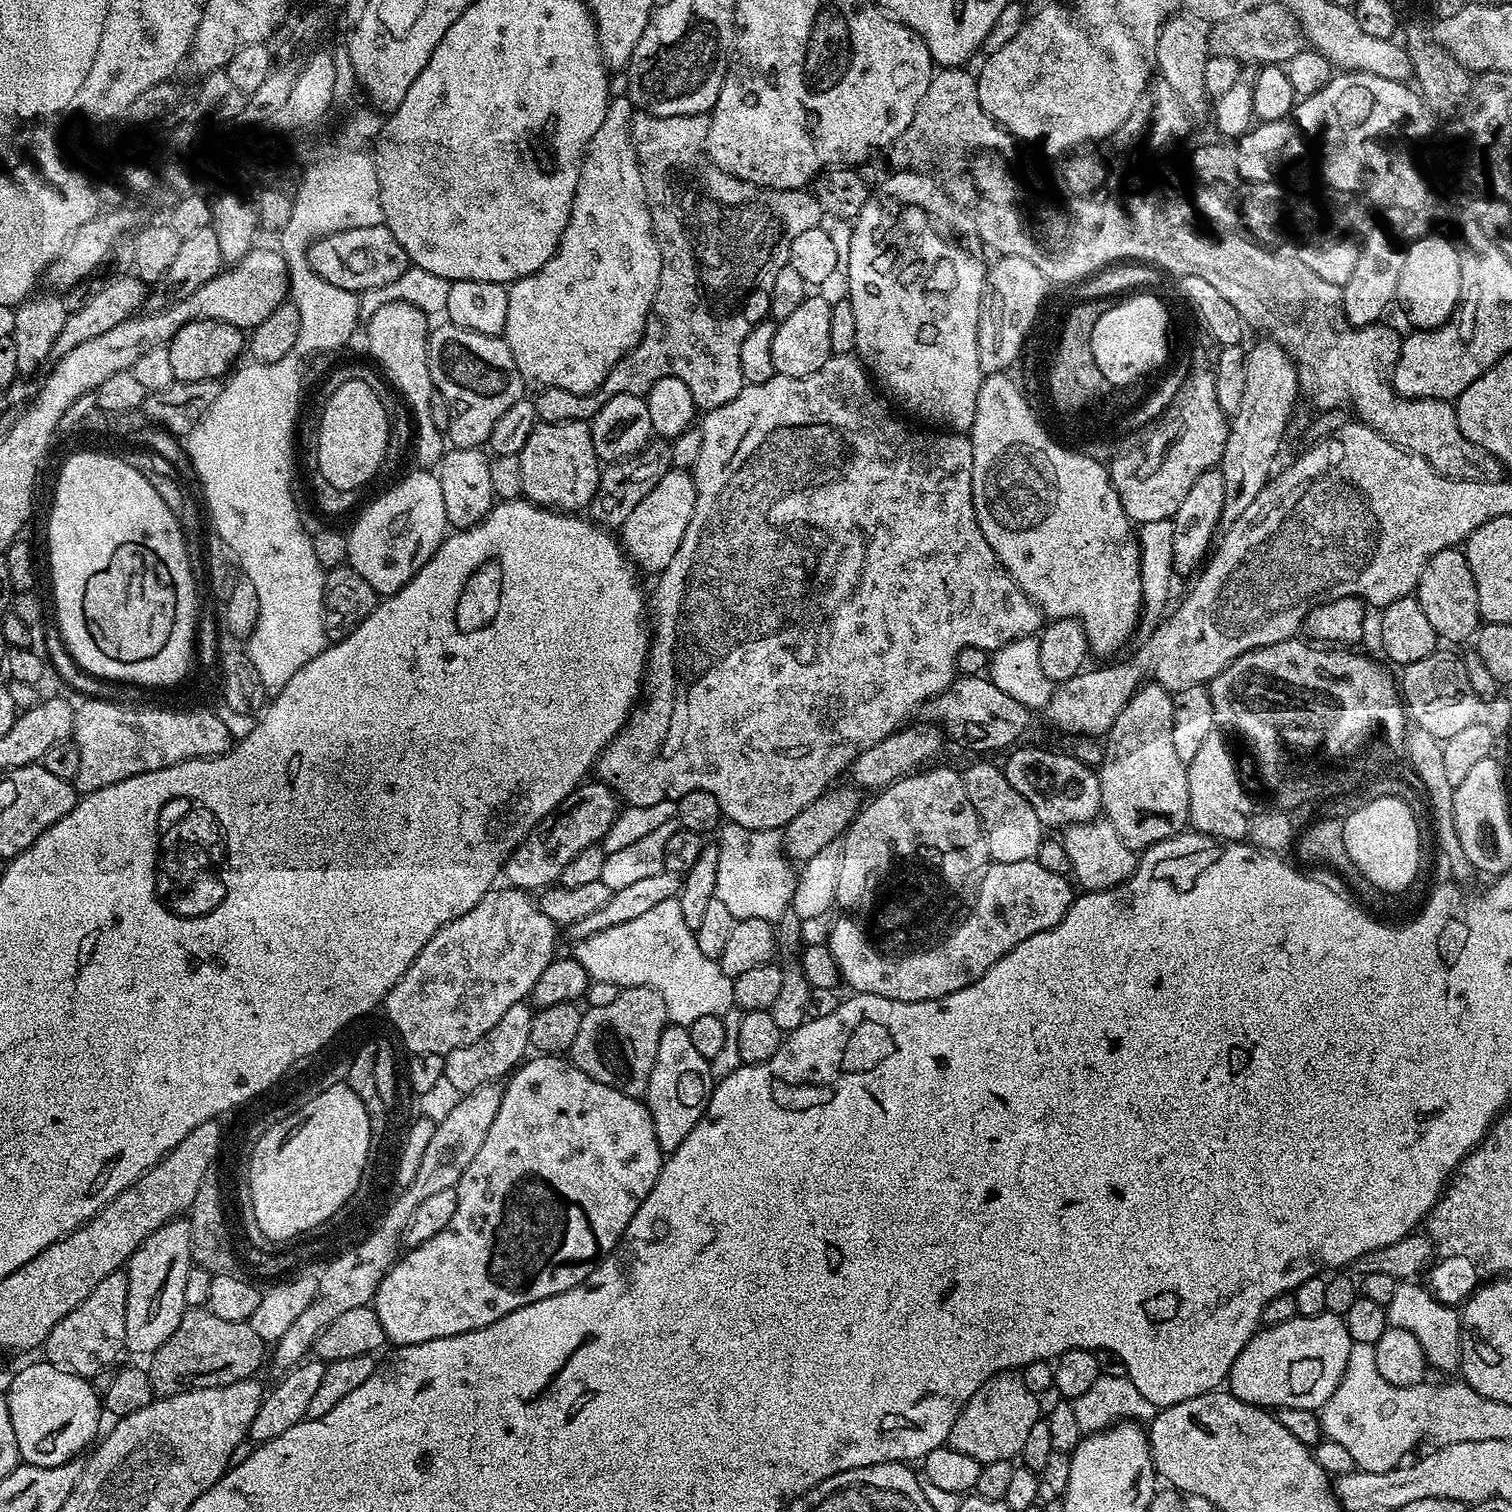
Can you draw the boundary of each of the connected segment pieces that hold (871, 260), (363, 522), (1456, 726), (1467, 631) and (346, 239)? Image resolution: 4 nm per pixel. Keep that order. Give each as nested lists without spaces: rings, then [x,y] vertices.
[[[907,170],[893,171],[893,176],[881,179],[878,187],[873,191],[870,199],[866,202],[866,206],[862,206],[862,210],[856,215],[855,221],[852,224],[852,237],[850,238],[850,258],[848,268],[848,295],[847,300],[854,306],[854,326],[856,327],[856,346],[854,349],[855,355],[858,357],[865,369],[878,381],[880,379],[879,387],[889,392],[906,411],[912,416],[917,416],[920,420],[925,420],[925,425],[935,426],[940,430],[947,430],[949,432],[958,432],[961,434],[967,433],[971,429],[974,422],[974,410],[976,409],[976,402],[978,400],[978,390],[982,381],[982,373],[980,371],[980,363],[978,362],[978,310],[980,309],[980,299],[982,298],[982,290],[984,289],[984,274],[986,271],[986,259],[984,260],[984,252],[986,253],[985,245],[982,243],[980,235],[972,231],[972,220],[968,217],[968,213],[964,212],[959,206],[948,197],[948,191],[940,185],[939,180],[931,174],[923,172],[909,172]]]
[[[415,470],[409,474],[405,480],[400,480],[393,486],[389,492],[384,492],[377,498],[373,504],[368,504],[364,508],[364,513],[357,518],[352,524],[352,529],[347,529],[348,538],[348,558],[347,567],[353,568],[358,574],[362,574],[362,578],[366,578],[366,582],[370,582],[370,586],[377,594],[384,598],[395,597],[398,590],[402,590],[402,586],[406,586],[406,582],[410,582],[418,574],[418,570],[422,570],[422,566],[426,566],[426,562],[432,555],[439,550],[440,544],[446,538],[450,525],[446,518],[446,502],[442,502],[442,486],[440,485],[439,475],[433,474],[428,470]]]
[[[1437,650],[1426,658],[1418,658],[1418,662],[1403,665],[1401,676],[1398,676],[1398,688],[1402,693],[1406,712],[1414,719],[1415,727],[1426,730],[1438,741],[1454,738],[1454,734],[1471,724],[1477,723],[1482,712],[1482,703],[1479,697],[1470,688],[1466,678],[1464,661],[1459,655],[1451,656],[1448,652]]]
[[[1459,547],[1438,550],[1438,554],[1426,562],[1414,595],[1441,641],[1449,640],[1452,644],[1460,644],[1463,640],[1471,641],[1481,627],[1478,586],[1474,582],[1468,559]]]
[[[384,224],[351,228],[313,239],[306,255],[308,265],[323,280],[330,282],[330,286],[338,286],[342,290],[357,294],[394,282],[410,267],[406,250],[398,246],[394,234],[390,234]]]

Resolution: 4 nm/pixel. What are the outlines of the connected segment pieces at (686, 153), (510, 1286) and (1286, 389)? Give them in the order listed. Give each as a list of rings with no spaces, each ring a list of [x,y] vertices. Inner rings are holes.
[[[639,110],[633,111],[632,114],[632,141],[636,146],[636,153],[640,159],[640,168],[644,172],[644,189],[648,195],[648,209],[652,215],[652,233],[656,235],[656,241],[658,242],[658,250],[660,251],[660,257],[662,258],[662,270],[660,271],[660,277],[658,278],[658,290],[656,291],[656,297],[652,303],[652,311],[648,314],[648,321],[644,327],[644,333],[642,338],[637,342],[636,347],[624,356],[619,362],[612,367],[610,374],[606,374],[604,381],[598,385],[595,392],[588,392],[583,396],[582,394],[574,394],[570,390],[558,390],[557,388],[541,388],[534,396],[534,403],[536,406],[536,418],[537,421],[546,424],[557,424],[558,422],[570,422],[571,420],[586,420],[591,421],[594,414],[598,414],[598,410],[606,402],[610,402],[610,398],[614,398],[618,394],[634,394],[635,396],[647,397],[650,386],[654,386],[654,382],[658,382],[658,378],[666,378],[667,376],[673,376],[674,378],[682,378],[682,382],[686,382],[687,388],[690,390],[690,394],[694,398],[697,409],[707,410],[709,408],[717,408],[718,406],[726,406],[726,402],[730,402],[734,398],[738,398],[738,394],[744,389],[744,379],[742,378],[742,362],[738,362],[738,354],[742,354],[742,338],[746,338],[746,334],[750,334],[750,330],[754,330],[754,326],[759,324],[761,320],[768,316],[768,303],[770,302],[770,286],[774,286],[774,277],[777,276],[778,270],[782,270],[782,266],[787,264],[788,255],[790,254],[790,242],[794,242],[794,238],[798,238],[798,234],[803,234],[805,230],[814,230],[819,226],[819,219],[822,218],[824,211],[822,206],[818,202],[818,198],[811,191],[802,188],[769,188],[767,186],[761,186],[759,184],[752,184],[749,180],[743,180],[734,175],[733,172],[728,171],[726,168],[720,167],[716,163],[715,159],[710,152],[710,141],[712,138],[712,125],[707,115],[701,114],[698,116],[652,116],[648,112],[642,112]]]
[[[556,1054],[533,1055],[525,1059],[520,1067],[507,1077],[500,1093],[502,1106],[498,1106],[498,1114],[494,1114],[494,1123],[490,1125],[490,1130],[486,1130],[486,1142],[482,1142],[478,1154],[474,1154],[470,1166],[466,1166],[462,1178],[456,1184],[458,1206],[454,1210],[454,1218],[450,1218],[446,1230],[434,1234],[434,1238],[426,1238],[426,1242],[409,1247],[409,1252],[405,1251],[380,1279],[380,1285],[376,1287],[374,1307],[378,1314],[378,1322],[382,1322],[385,1341],[389,1345],[421,1344],[434,1338],[466,1334],[470,1330],[490,1326],[490,1322],[498,1322],[498,1318],[506,1318],[506,1314],[522,1306],[530,1306],[542,1298],[562,1294],[582,1284],[597,1264],[615,1250],[626,1226],[630,1226],[630,1218],[634,1218],[638,1206],[642,1206],[650,1190],[654,1190],[654,1182],[658,1182],[658,1174],[666,1156],[658,1146],[654,1122],[650,1118],[647,1103],[635,1096],[622,1094],[622,1090],[614,1090],[602,1082],[592,1080],[582,1070],[578,1070],[575,1064],[567,1059],[560,1059],[564,1058]]]
[[[1260,338],[1252,349],[1247,349],[1244,365],[1246,382],[1242,386],[1242,402],[1230,417],[1226,446],[1218,465],[1223,483],[1221,529],[1238,522],[1240,515],[1252,505],[1258,494],[1262,494],[1272,479],[1277,467],[1276,455],[1280,452],[1280,443],[1284,440],[1296,396],[1298,400],[1296,365],[1292,363],[1288,351],[1276,341]]]

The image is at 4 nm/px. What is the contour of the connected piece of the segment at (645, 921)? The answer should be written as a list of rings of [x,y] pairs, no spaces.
[[[675,899],[654,906],[638,918],[630,922],[622,922],[622,926],[610,926],[610,930],[602,930],[590,938],[579,941],[575,945],[574,958],[586,970],[589,981],[610,982],[620,989],[649,988],[662,994],[662,1002],[666,1002],[668,1019],[673,1025],[687,1026],[697,1018],[707,1016],[725,1016],[734,1007],[733,977],[722,974],[719,960],[706,958],[702,950],[698,950],[698,942],[693,929],[686,926],[682,919],[682,906]]]

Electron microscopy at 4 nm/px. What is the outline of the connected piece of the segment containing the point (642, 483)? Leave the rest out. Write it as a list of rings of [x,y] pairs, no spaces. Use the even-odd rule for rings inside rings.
[[[656,438],[638,454],[627,456],[625,460],[614,460],[603,465],[598,490],[586,512],[595,523],[609,529],[618,530],[630,518],[634,506],[658,486],[658,482],[670,471],[672,462],[672,445],[667,439]]]

